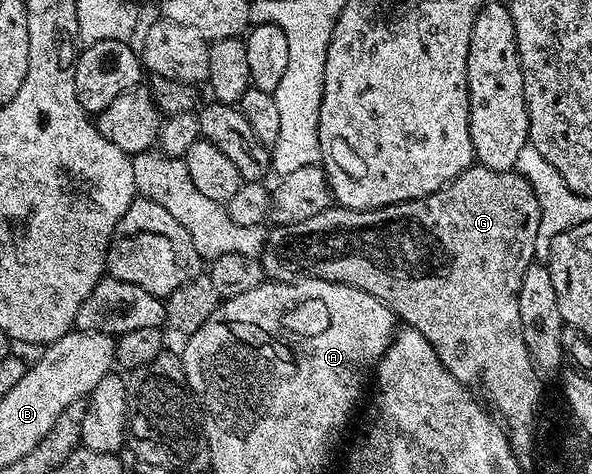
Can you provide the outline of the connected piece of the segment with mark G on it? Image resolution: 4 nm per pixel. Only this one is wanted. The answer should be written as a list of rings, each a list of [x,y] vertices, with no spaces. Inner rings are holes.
[[[475,164],[470,168],[463,171],[457,177],[450,179],[441,189],[433,191],[431,194],[426,194],[424,198],[410,198],[408,202],[394,202],[391,206],[383,206],[380,210],[347,210],[344,206],[338,204],[332,205],[330,208],[317,212],[317,216],[309,216],[309,220],[301,220],[297,224],[289,224],[288,226],[275,226],[274,228],[268,229],[266,231],[263,248],[261,251],[261,259],[263,258],[263,270],[268,279],[273,282],[298,282],[301,278],[316,278],[317,280],[323,280],[325,282],[340,282],[342,286],[352,286],[357,288],[361,292],[369,292],[369,296],[373,296],[377,300],[381,300],[381,304],[385,304],[391,309],[392,315],[396,319],[399,318],[406,324],[410,329],[421,332],[422,335],[429,334],[429,332],[453,332],[451,336],[459,336],[459,330],[505,330],[507,326],[507,313],[512,310],[513,302],[513,278],[511,282],[511,273],[515,270],[515,265],[519,262],[519,241],[523,238],[523,229],[527,226],[527,217],[531,214],[531,198],[533,202],[533,191],[531,188],[531,183],[527,181],[526,178],[520,176],[515,172],[508,172],[505,170],[490,170],[484,166]],[[445,254],[449,254],[449,267],[445,270],[437,273],[437,270],[441,270],[445,266]]]

